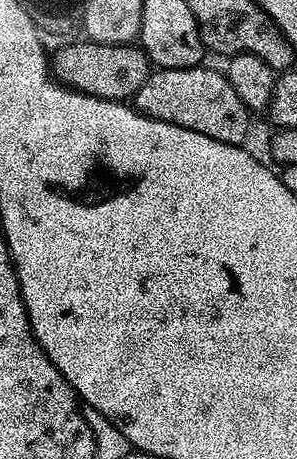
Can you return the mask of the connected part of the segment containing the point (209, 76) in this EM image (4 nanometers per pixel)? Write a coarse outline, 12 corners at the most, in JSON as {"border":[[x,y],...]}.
{"border":[[202,64],[154,69],[145,114],[244,147],[251,112]]}

